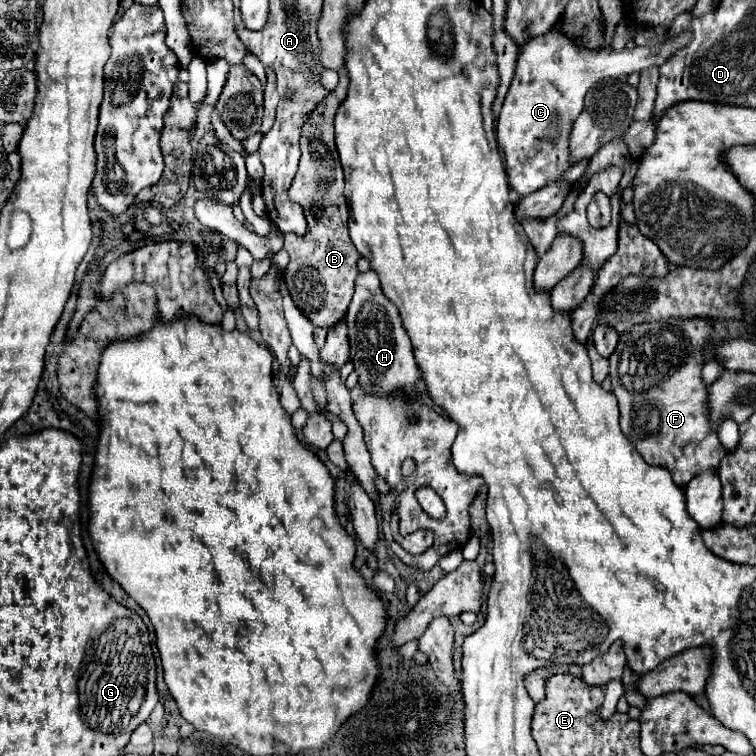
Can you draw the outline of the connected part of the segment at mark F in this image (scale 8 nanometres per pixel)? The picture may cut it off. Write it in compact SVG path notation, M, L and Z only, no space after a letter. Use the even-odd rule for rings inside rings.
M693 318L693 320L659 320L659 322L647 322L647 324L639 324L639 328L631 328L631 332L625 332L623 336L619 336L619 344L615 348L615 352L609 358L609 378L611 378L611 392L617 396L619 400L619 410L621 410L621 430L623 434L635 444L637 452L641 454L641 458L651 464L651 466L661 466L667 468L675 480L677 486L685 486L689 484L691 478L695 478L701 472L707 470L717 470L721 458L725 456L725 452L719 448L719 438L715 432L709 430L707 424L707 386L701 380L701 366L703 366L703 350L705 346L709 346L711 342L711 324L707 318Z

